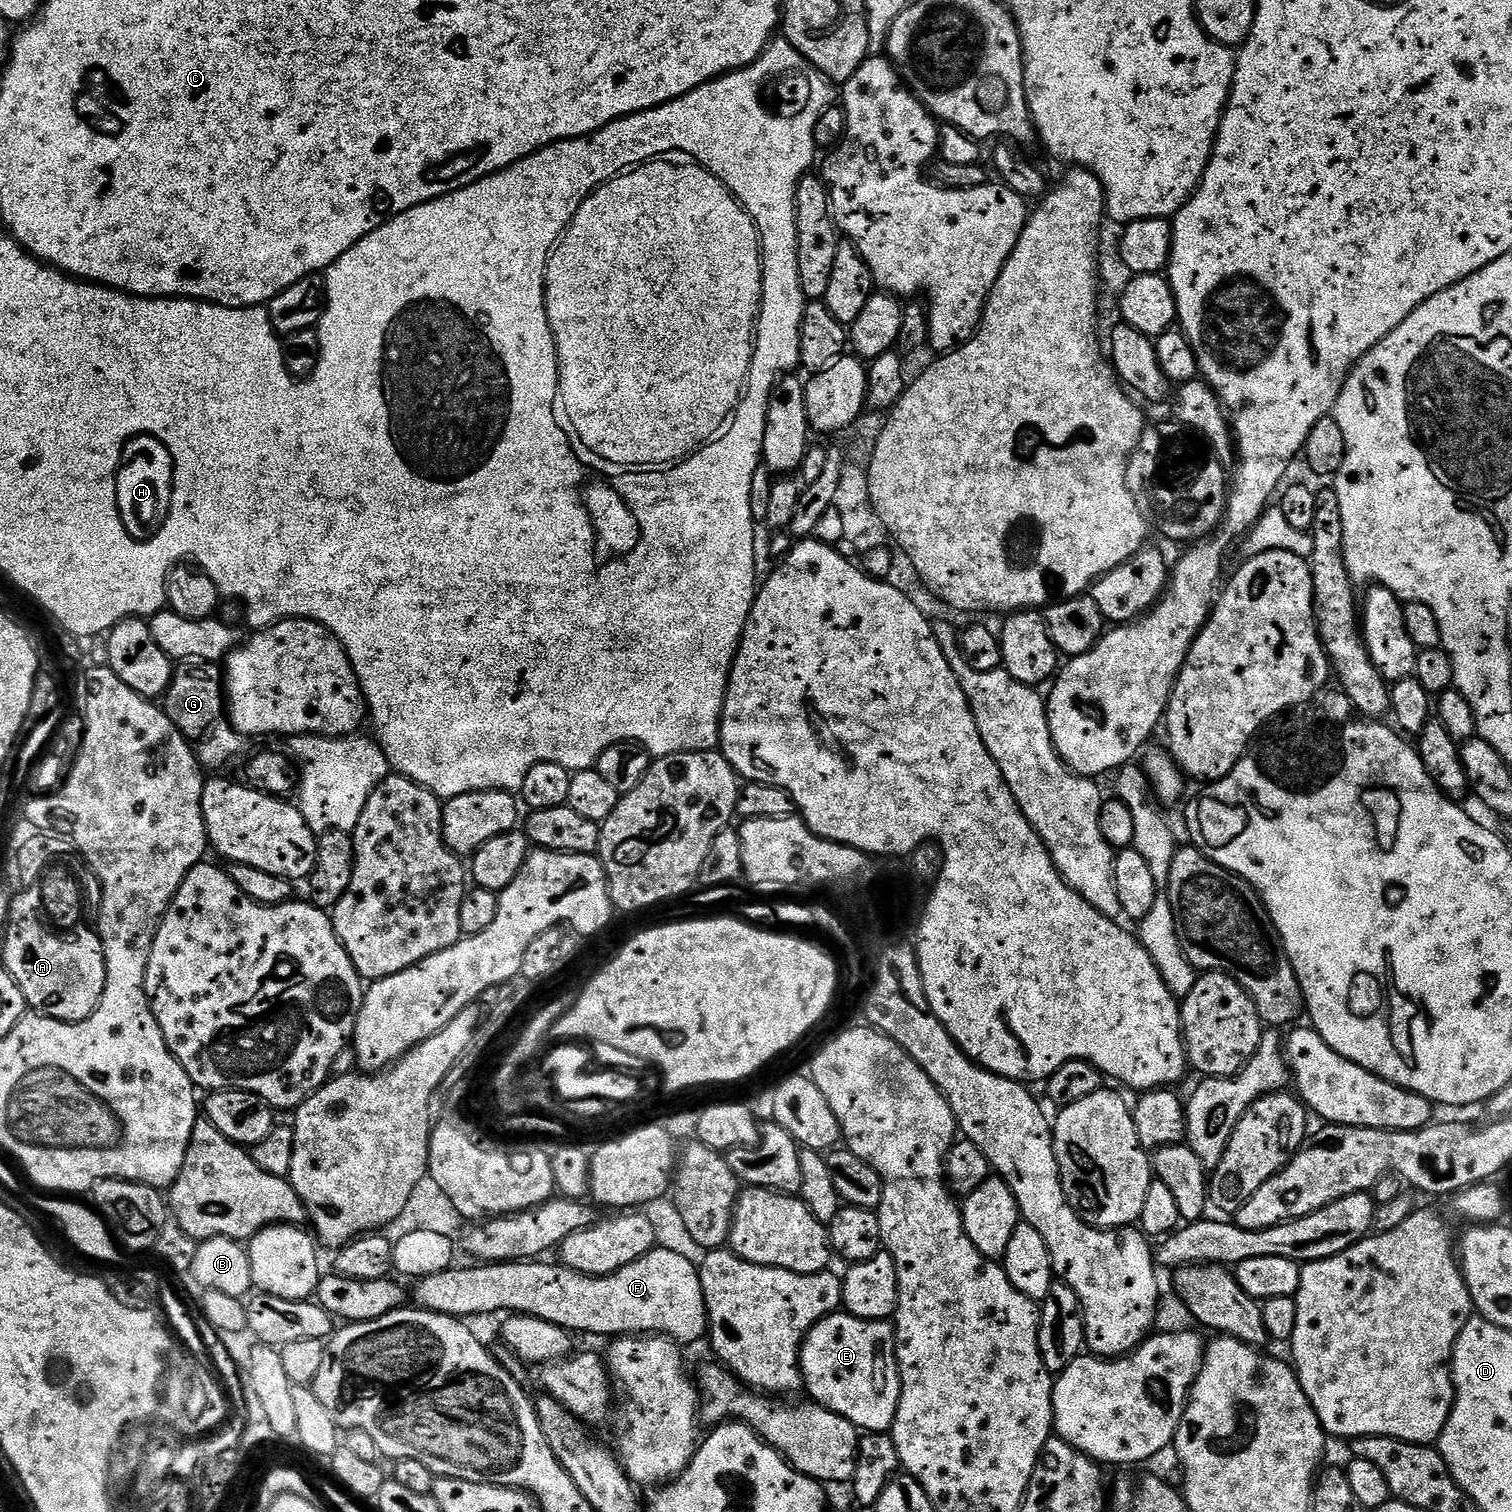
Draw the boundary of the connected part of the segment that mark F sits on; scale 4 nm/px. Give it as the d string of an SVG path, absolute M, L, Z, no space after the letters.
M657 1246L630 1266L622 1266L609 1276L584 1276L565 1268L559 1262L484 1262L480 1268L459 1268L453 1266L442 1273L421 1279L415 1286L419 1307L430 1312L441 1312L443 1316L469 1318L484 1316L487 1312L504 1312L542 1318L551 1324L562 1326L569 1333L589 1332L592 1336L623 1338L641 1334L667 1336L681 1346L705 1339L709 1331L708 1311L702 1294L700 1269L688 1256L675 1252L672 1248Z

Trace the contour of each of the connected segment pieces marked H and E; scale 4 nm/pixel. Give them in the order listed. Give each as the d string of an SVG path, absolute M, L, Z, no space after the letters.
M142 434L124 445L116 478L120 517L127 533L135 540L156 536L172 507L173 458L164 443Z
M837 1310L830 1316L824 1316L808 1331L804 1345L800 1347L800 1374L804 1378L804 1388L811 1399L824 1408L838 1413L850 1421L857 1430L869 1432L888 1432L896 1417L896 1407L900 1404L900 1367L896 1361L896 1329L887 1320L863 1320L857 1316L848 1315L847 1311Z

